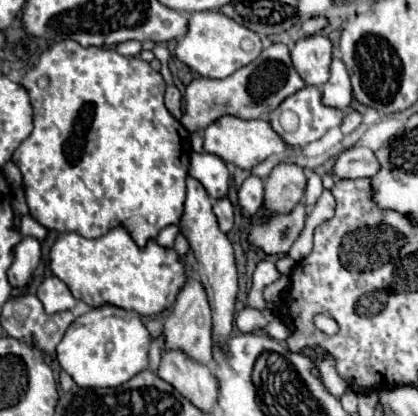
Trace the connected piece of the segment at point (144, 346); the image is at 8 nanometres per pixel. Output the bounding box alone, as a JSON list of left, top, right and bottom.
[56,305,150,389]

